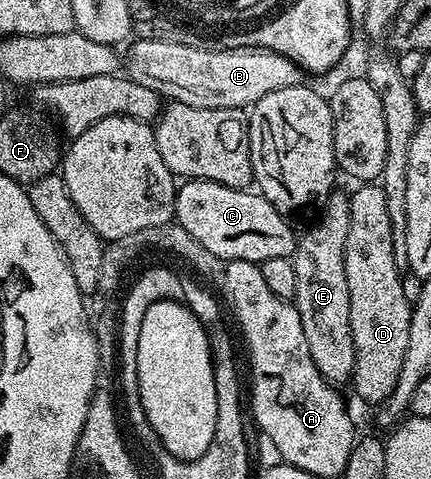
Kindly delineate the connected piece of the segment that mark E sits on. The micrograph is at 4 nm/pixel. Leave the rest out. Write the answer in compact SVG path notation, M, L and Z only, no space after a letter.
M334 189L329 199L320 208L321 216L317 224L297 241L297 250L291 258L295 265L295 293L292 302L303 321L303 337L307 337L307 349L311 349L311 361L321 376L334 385L348 384L355 369L355 341L351 333L351 293L347 293L347 273L345 272L345 250L347 249L347 229L351 229L351 209L349 195Z

